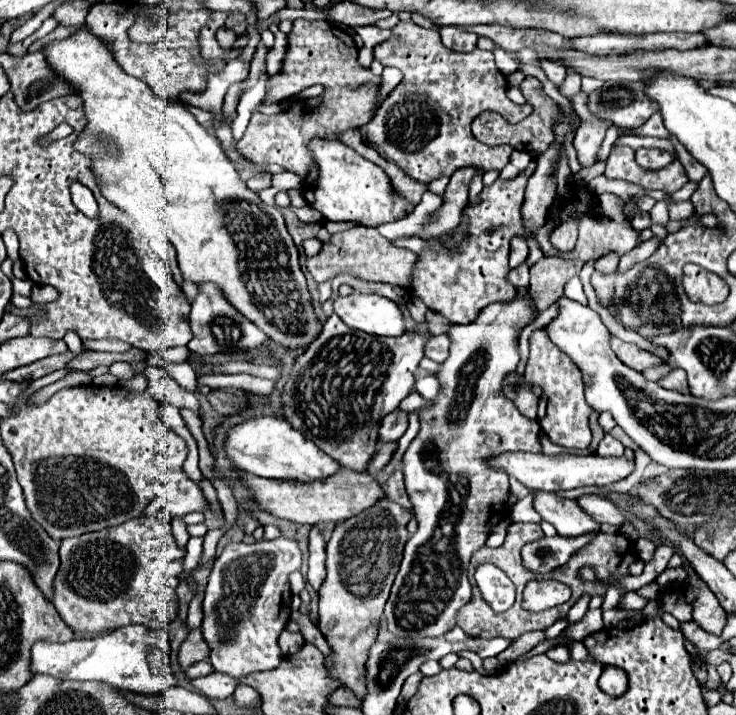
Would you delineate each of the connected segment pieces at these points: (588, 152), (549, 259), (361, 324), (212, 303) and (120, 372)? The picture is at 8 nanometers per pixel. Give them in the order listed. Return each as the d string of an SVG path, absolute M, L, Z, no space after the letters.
M580 92L572 100L574 110L584 120L584 124L578 128L578 132L574 136L574 150L576 150L578 162L582 166L592 166L598 158L598 152L600 152L600 146L602 146L602 140L604 140L604 134L606 134L606 128L610 126L610 122L592 116L586 108L586 98L588 96L584 92Z
M544 254L538 262L530 268L530 288L536 294L536 306L546 310L552 302L562 296L562 288L566 280L580 272L584 262L568 260L562 256Z
M360 292L338 296L334 300L334 312L350 328L374 336L402 336L406 330L404 312L400 310L400 306L382 296Z
M202 284L198 298L192 304L190 310L190 328L192 328L192 340L188 342L188 348L202 356L212 354L232 354L232 352L256 352L262 348L268 340L268 336L254 326L250 320L246 320L238 310L234 310L226 298L220 294L220 290L214 284Z
M114 362L114 364L110 364L110 372L112 372L114 376L118 376L118 380L130 378L130 376L134 374L134 370L130 368L128 362Z

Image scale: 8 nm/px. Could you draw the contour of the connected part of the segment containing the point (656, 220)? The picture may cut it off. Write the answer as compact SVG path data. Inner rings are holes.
M662 200L656 202L649 213L651 216L652 225L666 224L669 221L667 201Z

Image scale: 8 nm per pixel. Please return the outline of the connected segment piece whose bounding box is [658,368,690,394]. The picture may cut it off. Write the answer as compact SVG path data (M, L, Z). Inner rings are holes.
M676 368L676 370L672 370L664 380L660 380L658 382L662 388L666 388L666 390L678 390L680 394L690 394L688 392L688 380L686 380L686 372L684 370L680 370L680 368Z

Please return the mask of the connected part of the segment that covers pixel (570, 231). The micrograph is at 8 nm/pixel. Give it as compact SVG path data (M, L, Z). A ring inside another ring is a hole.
M568 220L556 226L556 230L550 234L550 242L558 252L569 253L574 250L578 240L578 220Z

